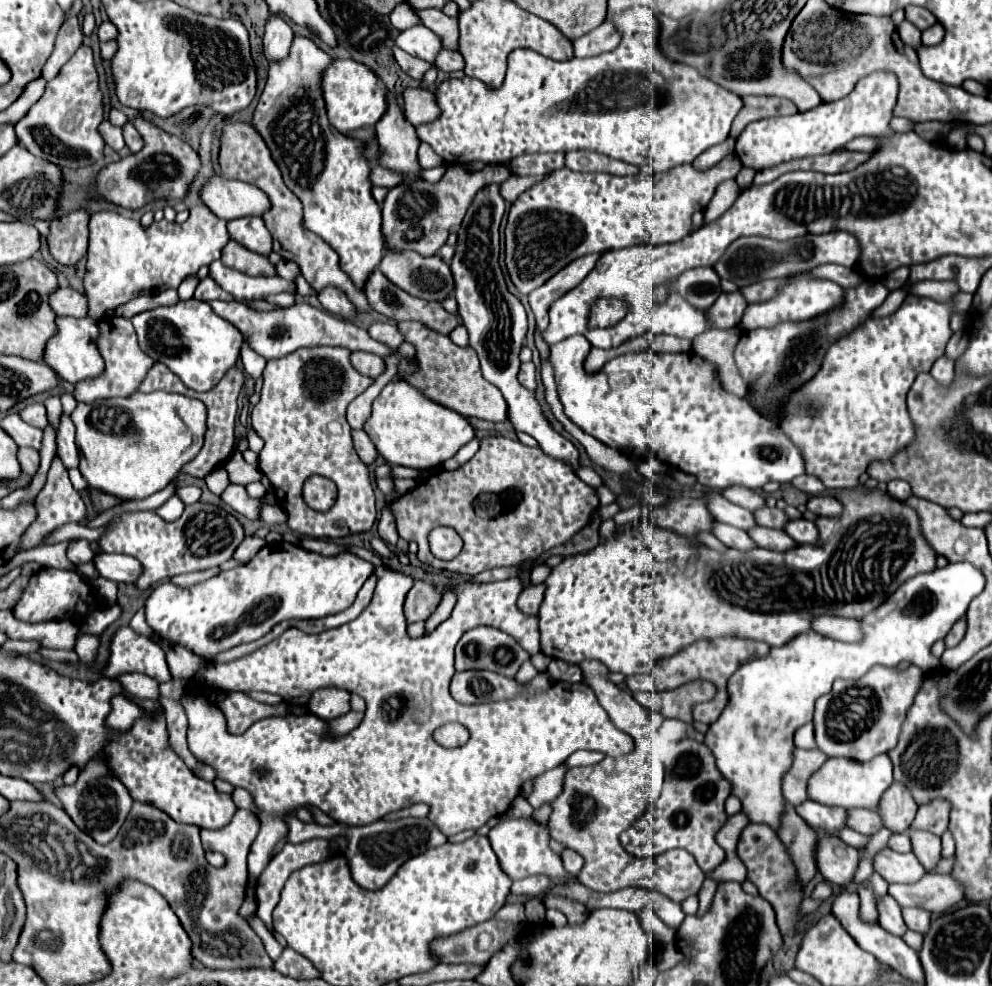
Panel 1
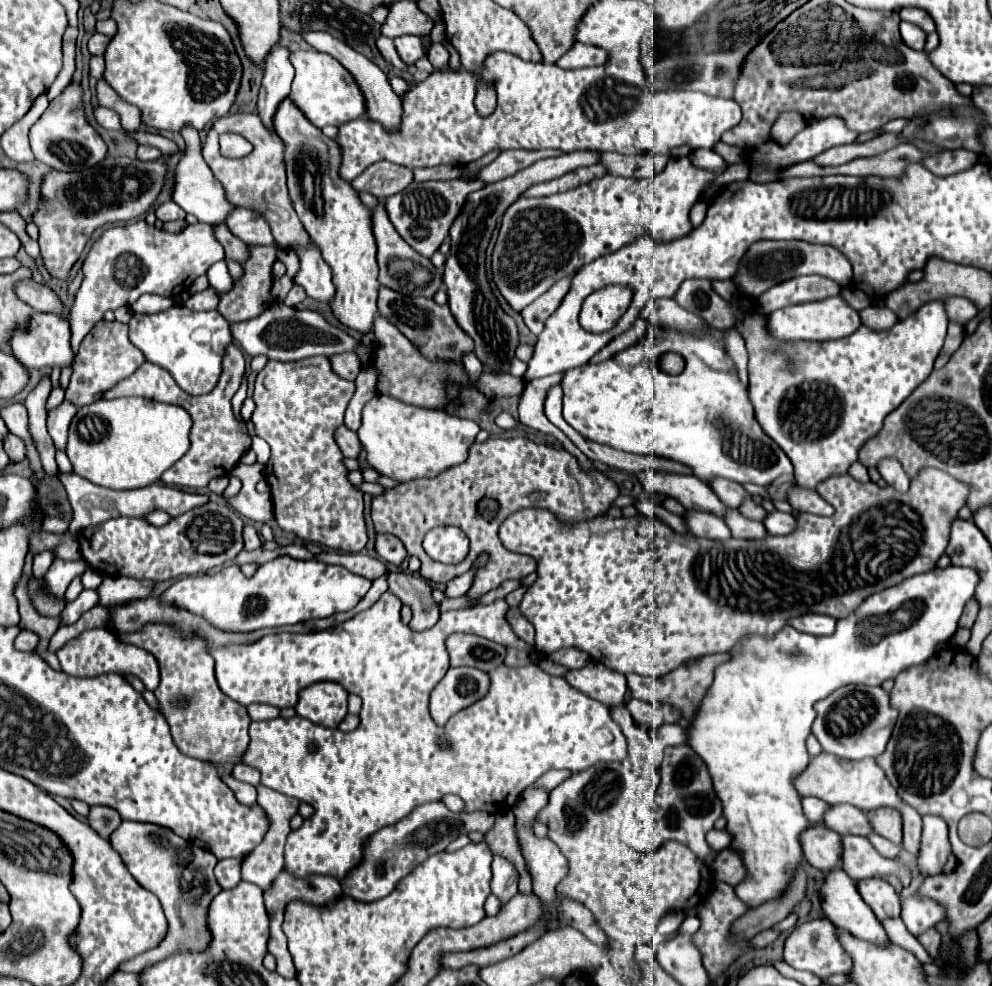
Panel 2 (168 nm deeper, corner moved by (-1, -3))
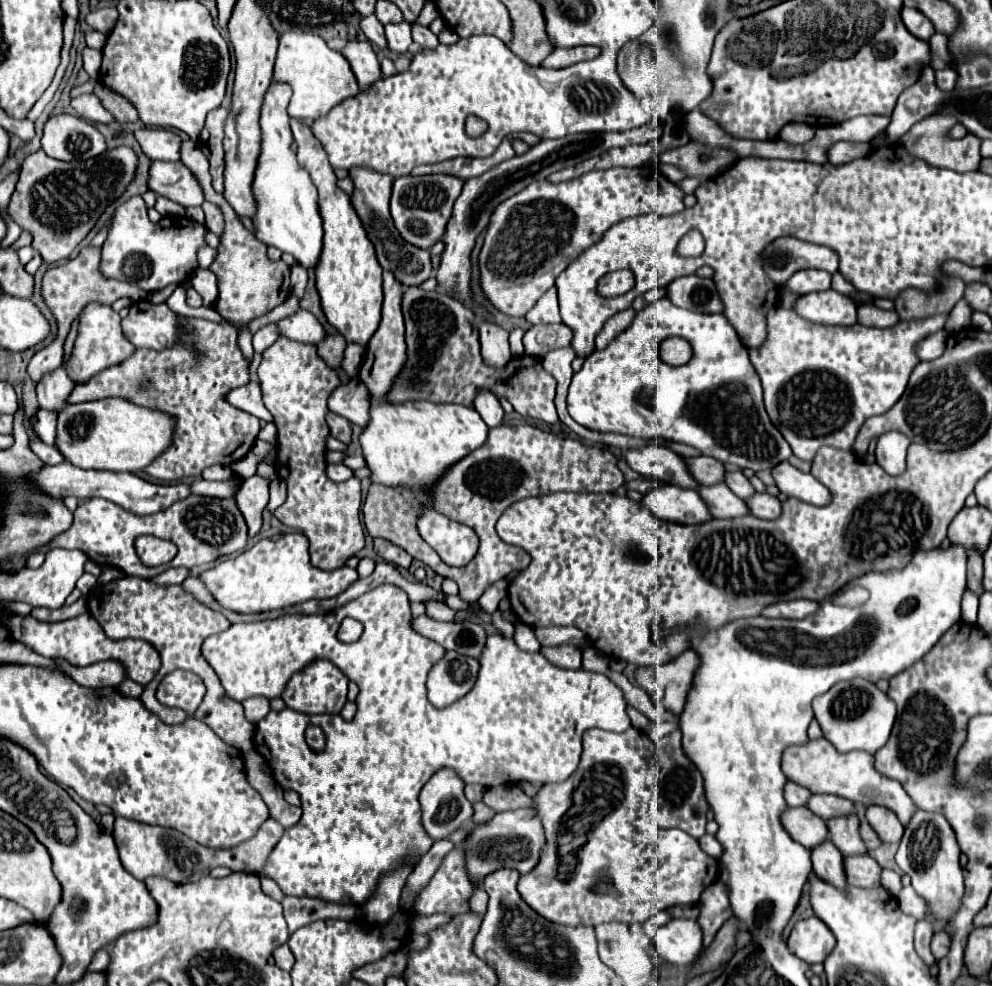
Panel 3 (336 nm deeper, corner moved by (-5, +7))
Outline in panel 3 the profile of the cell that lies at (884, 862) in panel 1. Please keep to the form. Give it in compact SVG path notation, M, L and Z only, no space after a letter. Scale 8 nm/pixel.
M844 815L844 817L832 817L828 823L828 837L830 841L840 849L842 855L864 855L864 843L858 835L858 817L856 815Z

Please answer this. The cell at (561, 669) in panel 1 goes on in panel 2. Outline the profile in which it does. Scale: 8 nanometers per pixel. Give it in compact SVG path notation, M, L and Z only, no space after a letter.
M590 661L586 667L578 671L568 671L564 679L572 683L572 687L580 689L582 693L588 693L590 697L594 697L596 701L608 707L624 703L626 677L610 671L598 661Z

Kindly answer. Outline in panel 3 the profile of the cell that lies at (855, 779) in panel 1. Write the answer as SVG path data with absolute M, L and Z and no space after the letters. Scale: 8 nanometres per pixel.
M814 739L814 741L806 741L804 745L786 747L782 753L782 771L790 781L804 785L812 793L832 793L850 799L854 803L888 807L898 815L902 825L906 825L912 817L912 811L916 811L914 801L908 797L908 793L896 779L876 773L874 755L862 751L838 753L832 747L832 743L826 739Z

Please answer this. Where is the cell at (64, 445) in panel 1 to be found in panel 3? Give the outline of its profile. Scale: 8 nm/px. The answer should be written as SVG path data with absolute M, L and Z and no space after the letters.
M58 367L58 369L46 373L38 381L38 385L36 385L38 403L42 409L60 411L62 407L66 407L68 393L72 393L72 389L74 389L74 381L66 375L64 367Z

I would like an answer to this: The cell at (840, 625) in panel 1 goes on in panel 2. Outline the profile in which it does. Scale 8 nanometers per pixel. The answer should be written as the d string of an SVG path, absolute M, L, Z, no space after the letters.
M800 615L800 619L792 619L790 625L812 635L832 635L836 631L836 619L826 615Z

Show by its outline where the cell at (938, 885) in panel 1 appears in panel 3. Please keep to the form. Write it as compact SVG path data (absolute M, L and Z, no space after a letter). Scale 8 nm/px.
M918 921L916 923L916 937L914 937L914 947L916 953L920 955L920 959L932 967L936 963L936 959L930 953L930 939L932 939L932 927L928 921Z

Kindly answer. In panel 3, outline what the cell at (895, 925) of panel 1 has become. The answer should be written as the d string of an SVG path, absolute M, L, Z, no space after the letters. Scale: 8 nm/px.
M870 855L844 857L844 875L856 887L880 887L880 865Z

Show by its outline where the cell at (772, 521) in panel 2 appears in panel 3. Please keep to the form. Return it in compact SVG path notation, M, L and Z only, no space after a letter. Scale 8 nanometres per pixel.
M754 493L752 497L746 499L748 511L760 519L774 519L782 511L782 503L778 497L772 497L768 493Z

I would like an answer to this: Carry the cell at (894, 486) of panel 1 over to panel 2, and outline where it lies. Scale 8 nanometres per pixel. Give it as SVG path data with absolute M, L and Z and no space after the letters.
M886 459L884 463L880 463L878 471L880 471L882 479L884 479L890 487L894 487L896 491L902 491L902 493L908 491L910 479L908 479L908 475L904 473L904 469L900 467L900 463L898 463L896 459Z

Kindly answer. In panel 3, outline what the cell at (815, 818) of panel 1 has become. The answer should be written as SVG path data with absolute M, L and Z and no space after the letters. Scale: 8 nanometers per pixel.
M788 781L788 783L784 785L784 799L786 799L786 803L788 803L790 807L802 807L802 805L806 805L810 795L812 795L812 793L810 793L808 789L804 789L804 787L800 787L800 785L792 783L792 781Z

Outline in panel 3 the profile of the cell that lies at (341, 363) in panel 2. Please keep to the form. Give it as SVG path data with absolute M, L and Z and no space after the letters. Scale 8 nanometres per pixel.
M328 335L328 337L324 337L324 341L316 343L318 355L332 369L340 367L340 357L344 355L344 349L346 349L346 341L340 339L340 335Z

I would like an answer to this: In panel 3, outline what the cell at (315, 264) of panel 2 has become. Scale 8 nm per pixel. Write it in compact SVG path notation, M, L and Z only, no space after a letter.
M270 85L268 97L260 117L262 141L258 165L252 181L252 195L256 201L256 213L252 215L254 237L268 247L276 247L282 253L292 253L300 265L314 267L322 249L322 217L318 209L318 193L310 181L308 171L296 161L292 151L290 117L286 113L288 97L292 91L288 85Z

